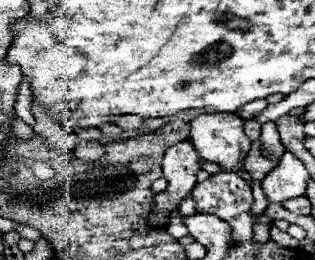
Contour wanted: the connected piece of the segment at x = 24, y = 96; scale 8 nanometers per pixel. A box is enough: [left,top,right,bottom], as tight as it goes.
[16,82,34,126]

